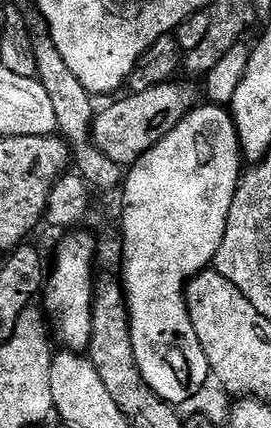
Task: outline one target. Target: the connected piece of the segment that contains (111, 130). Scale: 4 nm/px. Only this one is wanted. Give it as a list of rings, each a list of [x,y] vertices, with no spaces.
[[[177,83],[160,84],[151,90],[122,95],[117,98],[122,100],[115,101],[110,108],[102,112],[100,109],[92,122],[93,143],[97,149],[107,154],[111,162],[131,166],[143,154],[147,154],[147,150],[167,138],[167,134],[171,134],[171,130],[175,130],[175,126],[179,126],[179,122],[183,122],[183,118],[198,103],[197,92],[191,85]]]

